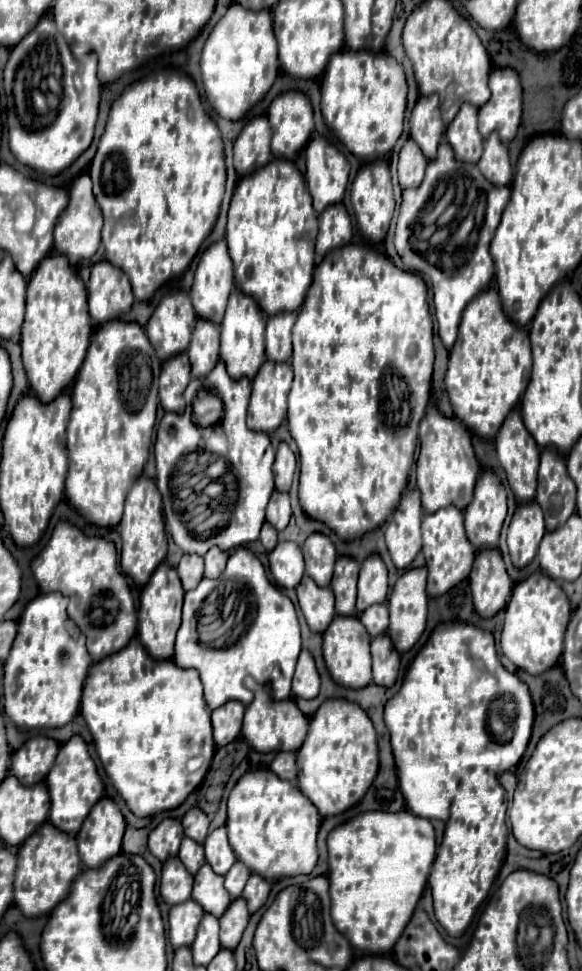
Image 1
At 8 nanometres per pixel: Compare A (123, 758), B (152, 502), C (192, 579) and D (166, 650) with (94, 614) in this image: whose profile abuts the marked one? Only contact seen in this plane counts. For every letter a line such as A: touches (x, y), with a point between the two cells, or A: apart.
A: touches (117, 651)
B: touches (124, 573)
C: apart
D: touches (136, 619)

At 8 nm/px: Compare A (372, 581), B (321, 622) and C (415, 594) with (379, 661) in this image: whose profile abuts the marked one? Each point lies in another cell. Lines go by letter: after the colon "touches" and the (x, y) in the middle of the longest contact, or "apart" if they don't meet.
A: apart
B: apart
C: touches (393, 644)

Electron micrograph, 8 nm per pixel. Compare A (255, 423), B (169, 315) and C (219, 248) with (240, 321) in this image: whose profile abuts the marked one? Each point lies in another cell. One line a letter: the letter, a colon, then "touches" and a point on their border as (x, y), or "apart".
A: touches (259, 369)
B: apart
C: touches (226, 306)

